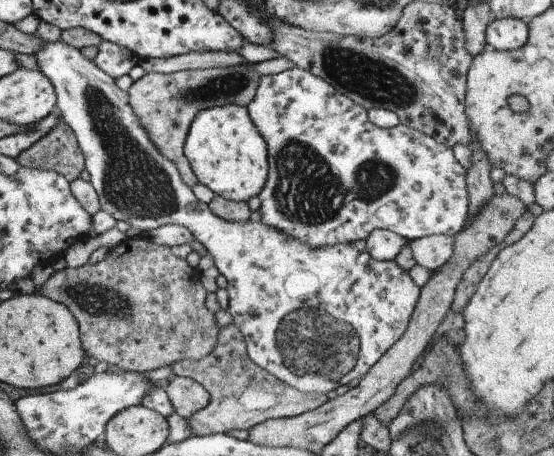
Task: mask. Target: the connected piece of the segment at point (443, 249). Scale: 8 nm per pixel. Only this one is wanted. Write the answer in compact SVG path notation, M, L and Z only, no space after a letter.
M430 235L412 240L412 254L417 264L432 272L444 266L453 254L454 237L450 235Z

